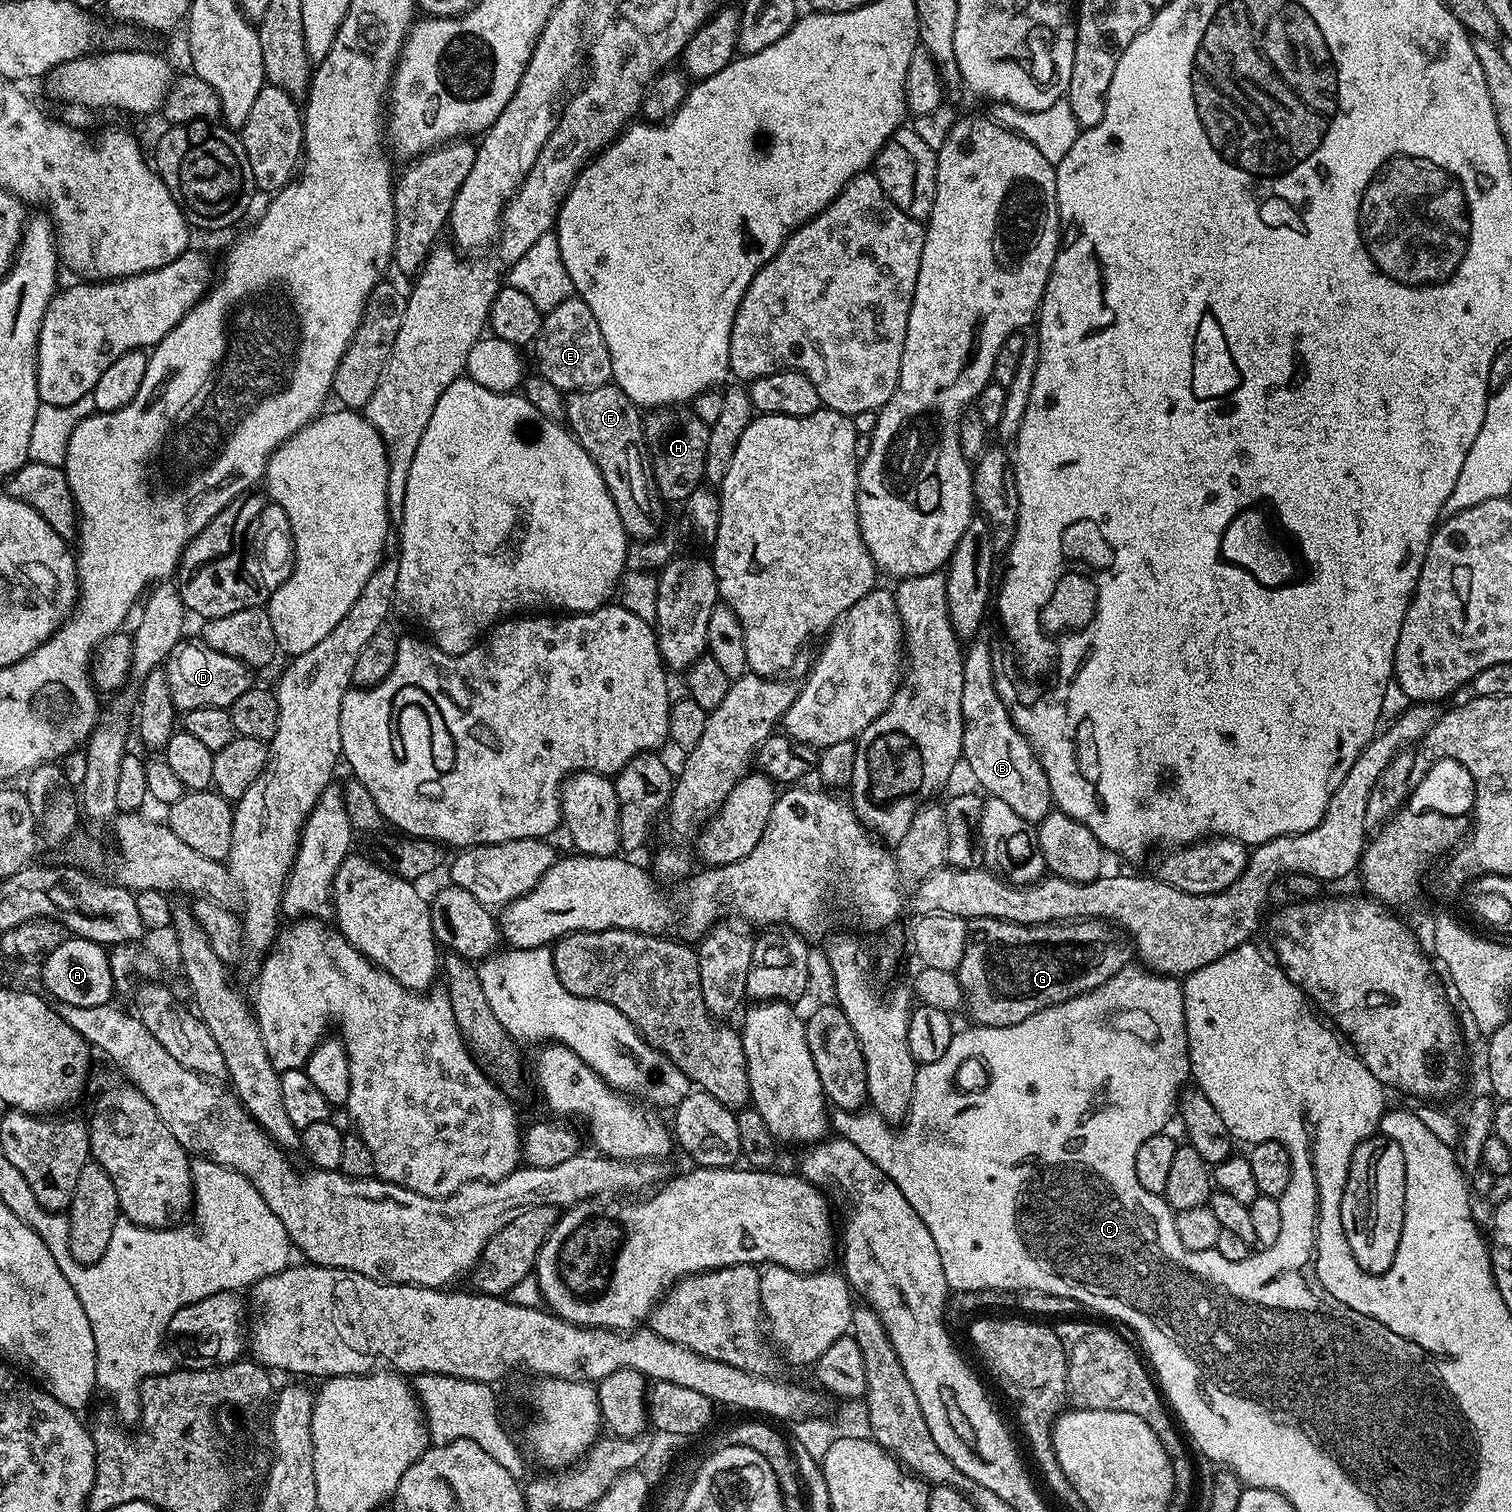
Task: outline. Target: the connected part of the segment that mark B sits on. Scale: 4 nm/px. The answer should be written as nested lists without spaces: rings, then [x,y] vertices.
[[[976,638],[967,645],[964,653],[964,665],[962,666],[962,722],[964,723],[964,755],[963,763],[968,763],[972,776],[985,788],[985,793],[994,798],[1002,798],[1018,818],[1022,818],[1028,824],[1039,825],[1042,818],[1046,818],[1048,812],[1053,811],[1052,791],[1050,782],[1040,765],[1040,759],[1036,757],[1035,750],[1030,742],[1014,726],[1002,698],[998,694],[996,684],[992,680],[992,648],[982,638]]]

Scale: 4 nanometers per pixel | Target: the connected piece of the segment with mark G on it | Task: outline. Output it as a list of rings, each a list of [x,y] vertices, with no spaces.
[[[978,918],[968,921],[968,945],[962,954],[962,962],[956,967],[955,974],[962,988],[964,995],[963,1007],[968,1008],[972,1015],[971,1023],[981,1028],[997,1028],[998,1026],[1010,1026],[1030,1018],[1030,1014],[1038,1014],[1038,1010],[1046,1010],[1055,1004],[1066,1002],[1070,998],[1080,996],[1084,992],[1094,990],[1098,986],[1105,984],[1118,970],[1129,967],[1133,959],[1134,949],[1129,941],[1127,932],[1122,931],[1117,924],[1111,924],[1109,920],[1078,920],[1075,922],[1065,922],[1062,924],[1011,924],[1005,920],[995,920],[994,918]]]

